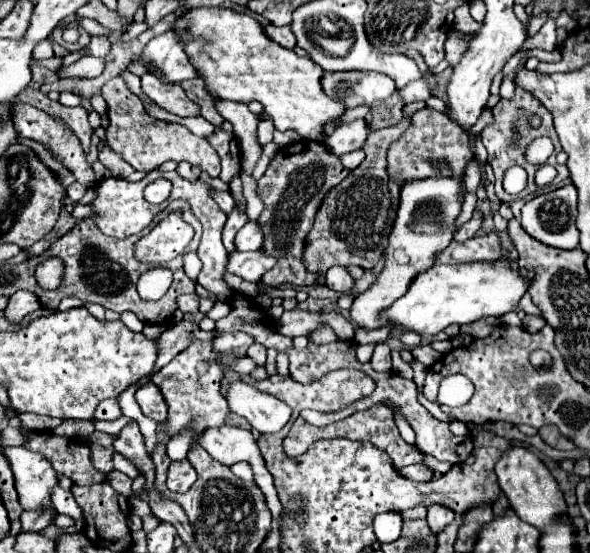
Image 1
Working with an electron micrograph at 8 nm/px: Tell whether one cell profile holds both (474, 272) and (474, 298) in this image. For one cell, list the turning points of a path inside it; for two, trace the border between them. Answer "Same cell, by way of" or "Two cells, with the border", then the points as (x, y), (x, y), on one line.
Same cell, by way of (473, 285)

